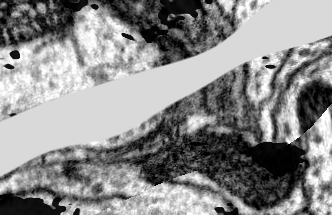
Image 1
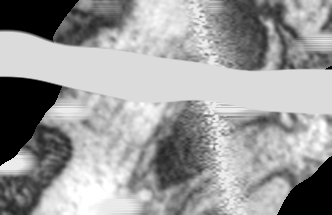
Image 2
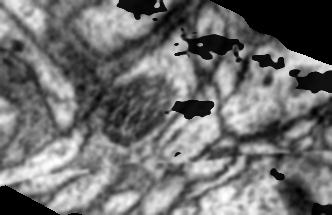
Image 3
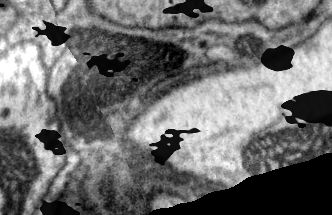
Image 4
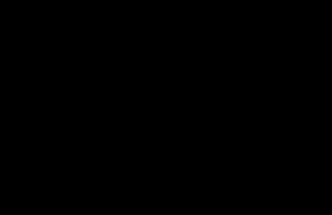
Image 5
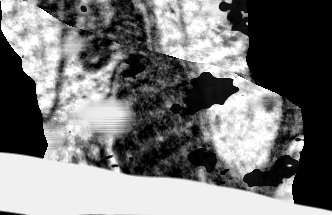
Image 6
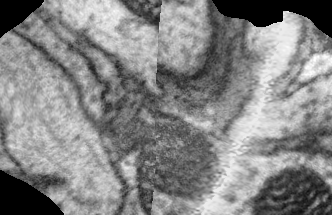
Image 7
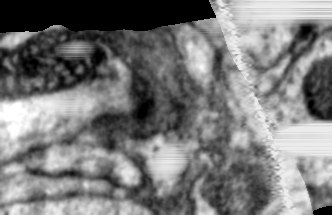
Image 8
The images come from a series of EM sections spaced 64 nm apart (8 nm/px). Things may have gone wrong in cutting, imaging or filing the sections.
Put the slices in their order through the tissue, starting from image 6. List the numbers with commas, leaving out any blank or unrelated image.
6, 2, 4, 1, 7, 8, 3

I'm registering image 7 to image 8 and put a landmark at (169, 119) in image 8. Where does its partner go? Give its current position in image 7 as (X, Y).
(182, 77)

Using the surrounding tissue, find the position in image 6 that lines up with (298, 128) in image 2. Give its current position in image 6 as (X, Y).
(65, 145)

